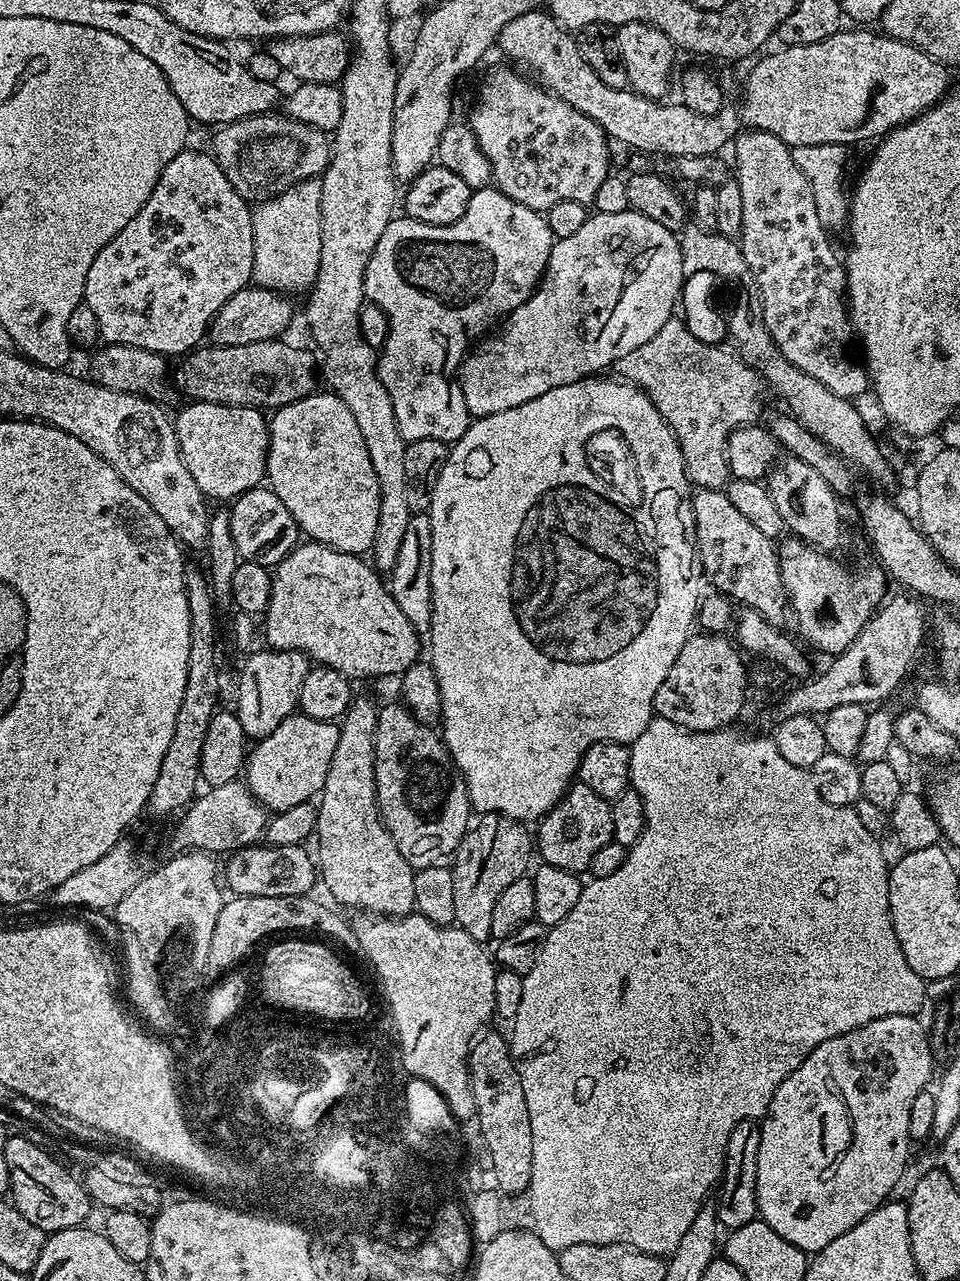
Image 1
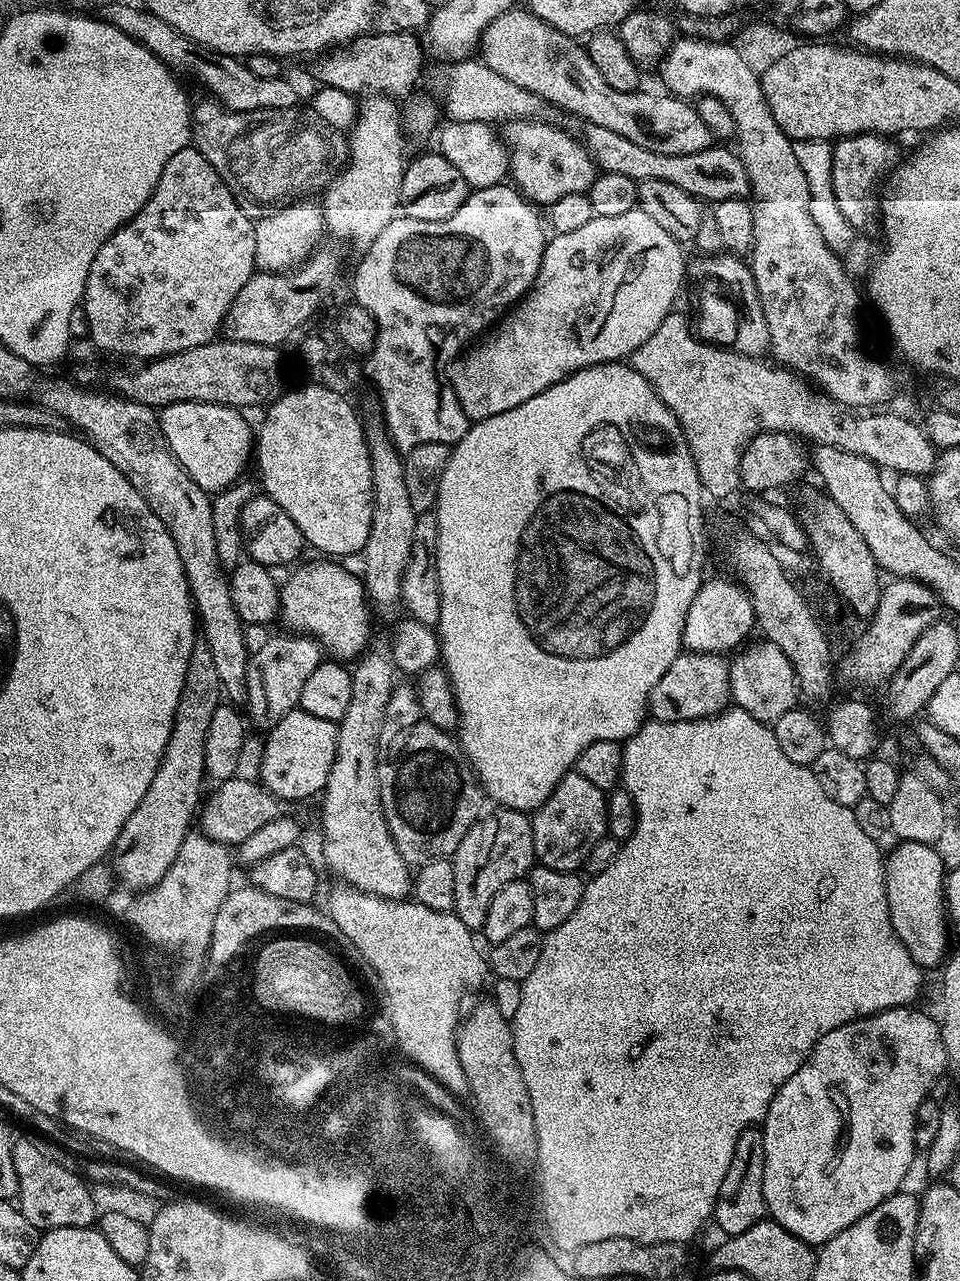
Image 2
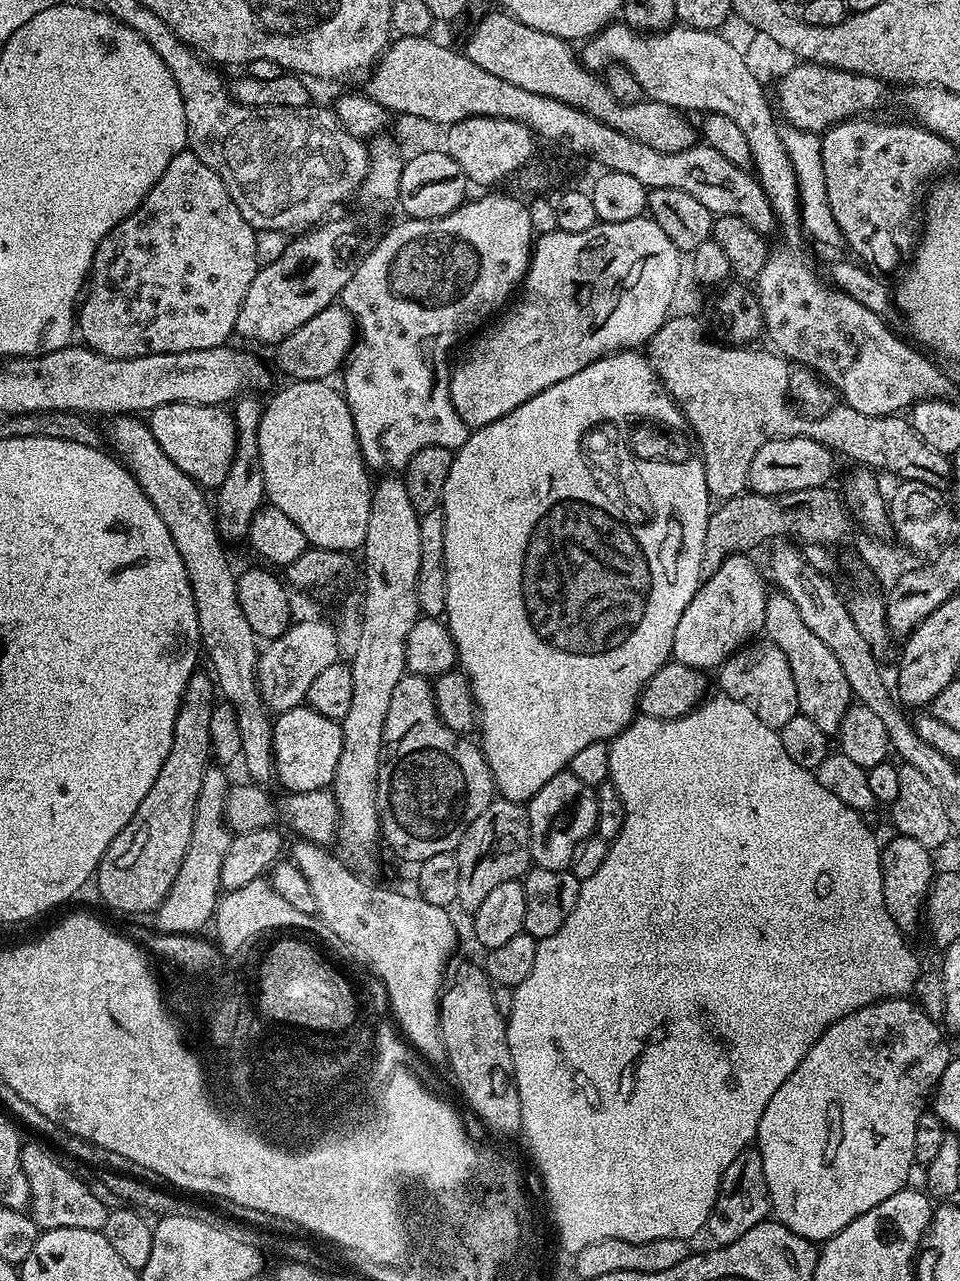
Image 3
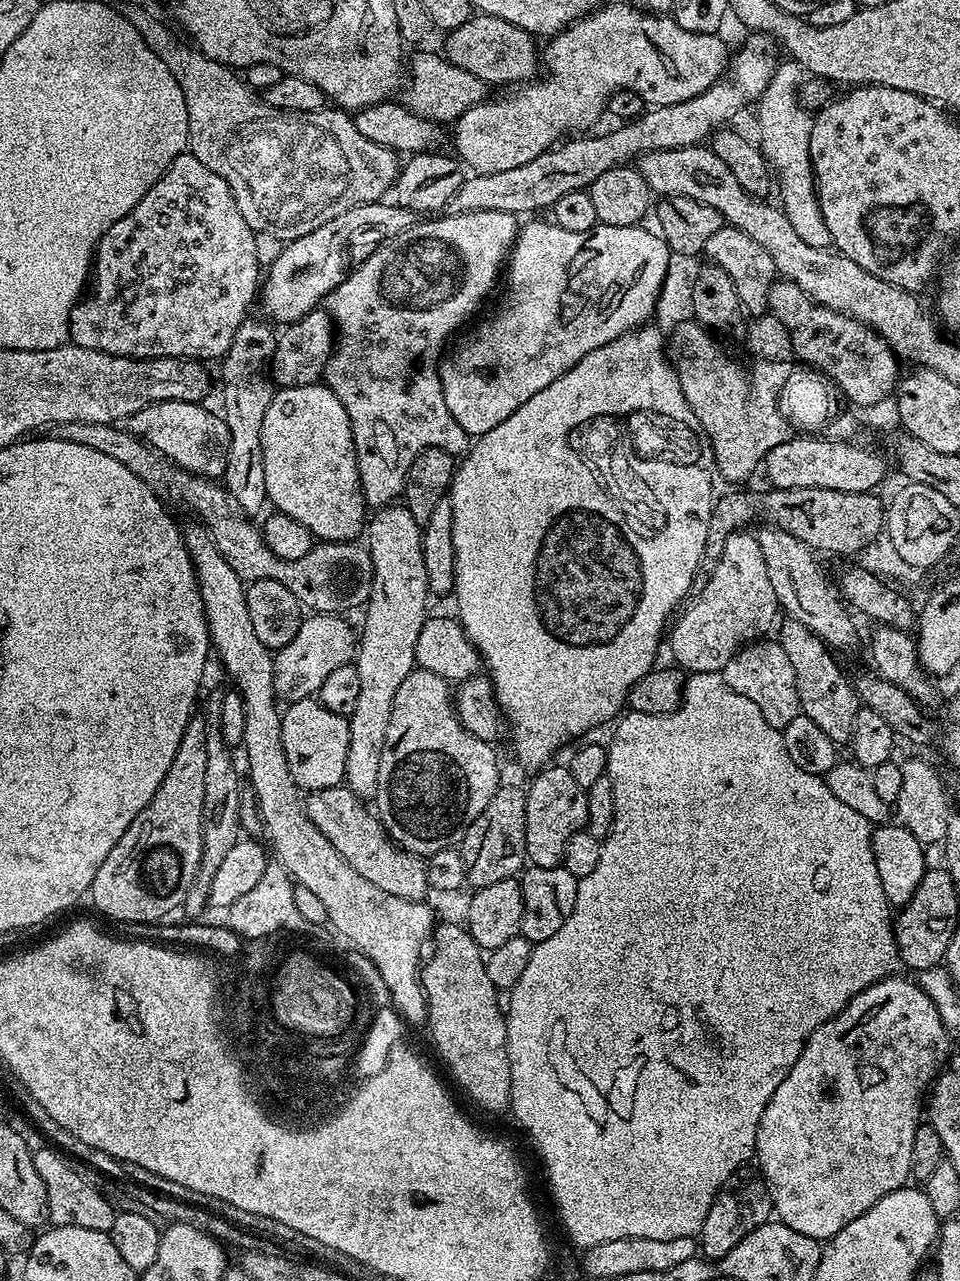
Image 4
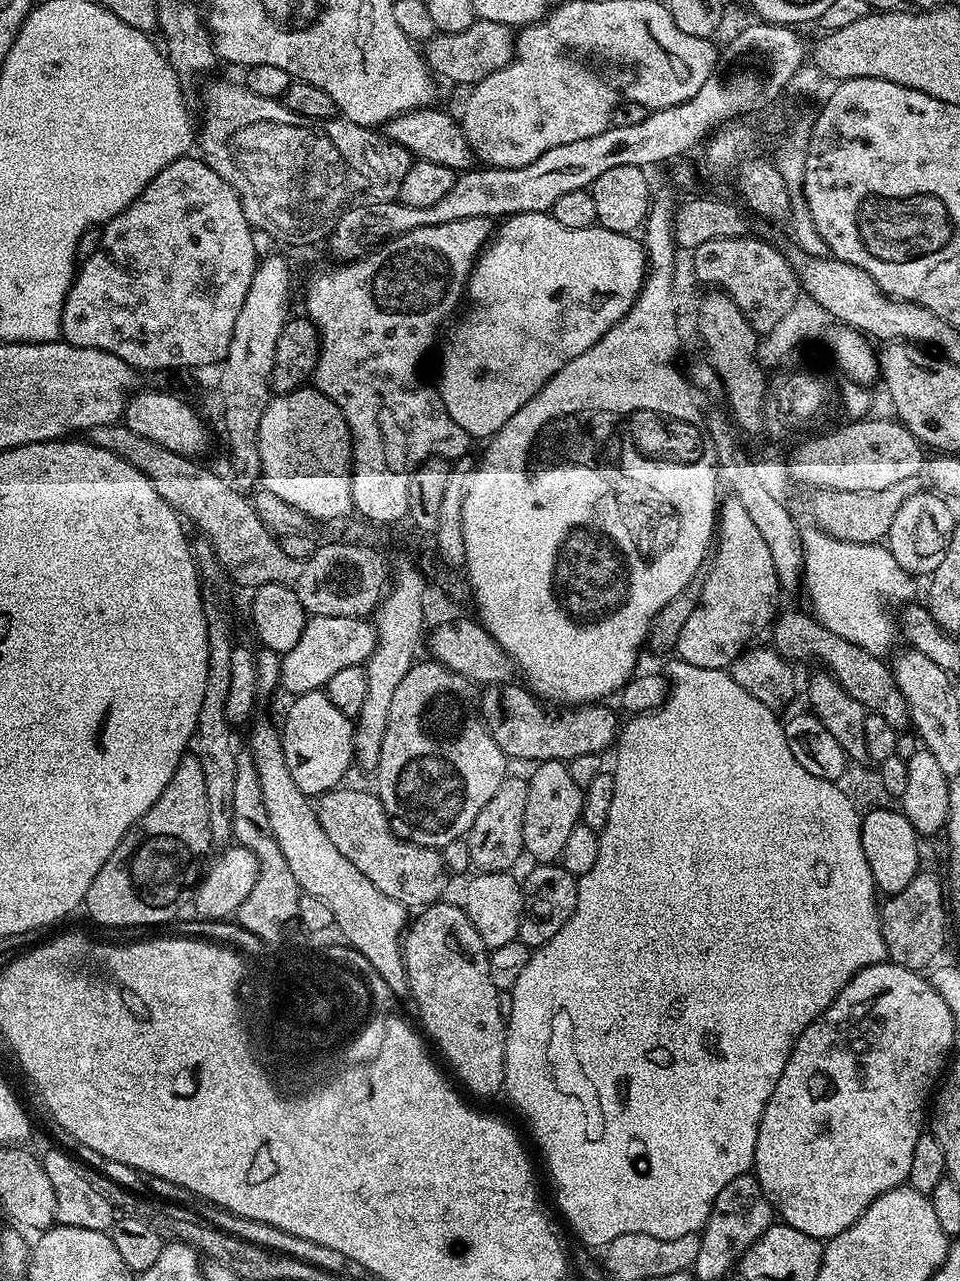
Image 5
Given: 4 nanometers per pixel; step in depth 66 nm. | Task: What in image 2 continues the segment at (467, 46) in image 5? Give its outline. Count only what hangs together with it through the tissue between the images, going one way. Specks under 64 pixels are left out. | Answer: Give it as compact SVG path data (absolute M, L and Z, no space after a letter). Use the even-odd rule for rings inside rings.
M517 6L494 18L494 22L490 22L482 34L478 56L486 66L490 66L490 70L494 70L494 74L502 74L502 78L514 82L514 86L522 86L522 90L538 94L545 105L552 107L553 104L577 116L584 124L606 126L606 130L614 130L614 134L622 134L622 138L630 138L630 142L638 142L638 146L646 146L646 150L654 150L658 154L698 154L698 150L713 147L712 131L702 122L695 107L687 99L671 94L655 96L645 90L614 90L614 86L607 84L602 74L598 74L598 66L590 62L587 47L577 37L562 34L562 30L554 30L554 26L542 22L527 7Z

